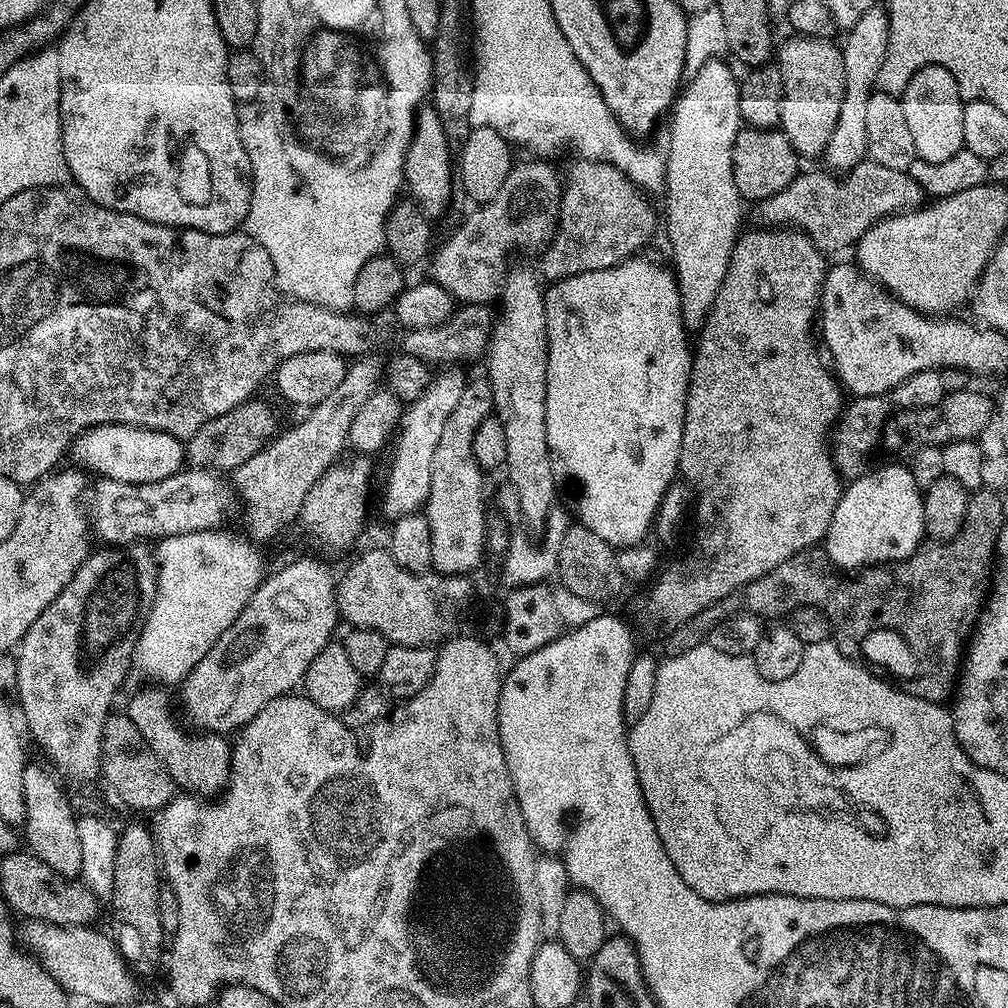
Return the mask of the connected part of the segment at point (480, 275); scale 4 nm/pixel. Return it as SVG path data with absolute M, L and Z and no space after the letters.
M528 158L525 164L517 163L502 182L502 190L494 194L490 202L479 205L456 229L452 237L435 249L432 260L431 283L447 288L452 293L452 299L464 304L491 305L499 297L500 290L504 286L504 278L510 271L508 255L511 252L533 252L539 253L547 248L552 237L556 235L556 226L560 223L560 193L562 191L562 176L540 158Z

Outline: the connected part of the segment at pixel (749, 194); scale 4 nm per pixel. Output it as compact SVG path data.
M744 126L734 138L732 173L741 201L759 202L786 190L786 186L790 186L792 179L801 171L800 164L801 157L796 155L794 146L782 130Z

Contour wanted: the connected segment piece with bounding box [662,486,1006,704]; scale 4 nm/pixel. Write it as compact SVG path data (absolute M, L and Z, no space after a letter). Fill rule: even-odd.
M981 486L969 495L968 513L964 519L964 525L953 540L941 542L929 539L927 542L920 543L914 550L914 554L910 554L904 560L869 566L853 571L851 574L837 568L829 560L823 547L813 546L796 552L790 558L786 558L786 562L778 562L774 570L762 574L762 578L754 578L754 582L735 588L726 598L706 606L706 610L698 610L694 618L686 618L686 622L682 622L678 630L664 637L662 647L665 648L668 656L686 654L686 650L694 650L705 643L714 629L721 627L737 614L744 613L761 618L767 618L767 616L784 618L796 608L814 606L828 615L836 649L845 658L857 655L858 650L852 644L852 640L856 640L856 636L860 636L864 628L872 628L872 624L892 624L892 628L900 628L900 632L904 632L904 636L912 640L912 648L920 652L920 660L924 660L924 676L919 676L918 681L911 685L911 692L923 700L944 704L953 699L966 645L969 643L976 620L980 617L980 610L984 607L990 591L990 581L994 576L996 543L1005 526L1006 514L1002 510L1001 493Z

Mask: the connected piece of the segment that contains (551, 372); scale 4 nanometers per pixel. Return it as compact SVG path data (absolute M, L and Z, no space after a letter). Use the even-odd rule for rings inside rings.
M637 254L606 270L567 276L564 280L549 283L544 292L544 313L548 331L546 438L548 439L548 455L552 457L552 473L556 475L561 485L569 484L572 487L572 496L576 499L576 512L580 515L577 516L579 523L594 530L594 534L598 534L602 542L611 544L617 550L634 547L649 539L647 538L648 531L650 533L653 531L656 511L660 509L662 498L677 479L688 383L694 355L690 340L688 344L690 332L685 328L684 319L680 313L680 291L676 285L673 269L667 263L659 264L658 261L644 255L648 254Z

